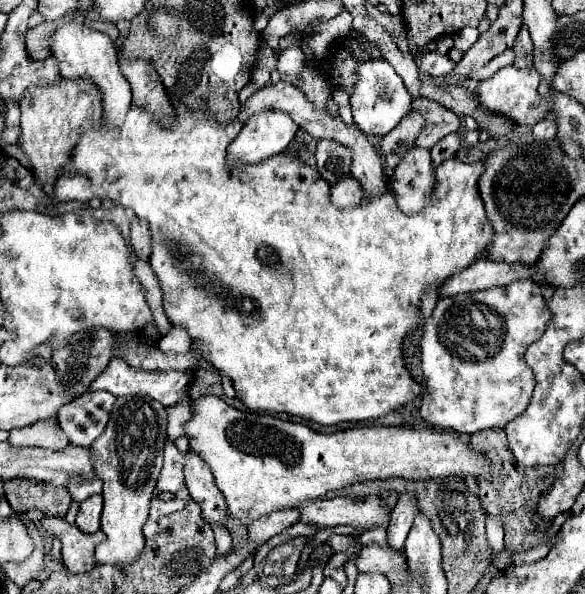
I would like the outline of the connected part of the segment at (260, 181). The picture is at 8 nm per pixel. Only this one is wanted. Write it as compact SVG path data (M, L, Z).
M131 106L127 112L125 124L119 128L109 128L105 120L101 120L97 126L85 126L81 130L81 136L73 148L71 164L77 164L77 172L65 170L57 182L55 182L55 204L65 202L89 202L91 198L111 198L115 204L131 208L141 220L149 222L151 228L151 244L153 252L149 258L149 264L161 284L163 290L163 308L173 326L185 326L189 336L193 338L193 344L201 348L201 356L209 358L209 362L225 372L233 388L237 392L237 398L245 404L251 412L275 412L275 414L291 414L299 418L313 420L321 426L335 426L341 422L363 422L363 420L375 420L379 416L389 414L391 410L407 404L413 400L421 386L409 376L403 356L401 356L401 344L409 330L417 328L419 314L421 314L421 296L427 290L425 284L439 286L449 276L461 272L463 268L471 266L479 258L483 258L487 244L491 242L491 222L485 218L483 202L479 198L477 180L481 176L483 162L477 164L463 164L459 158L445 160L437 174L433 192L429 196L427 206L417 214L403 214L397 206L397 198L393 192L385 192L375 200L369 200L359 206L351 208L337 208L331 204L331 184L321 178L321 174L307 166L301 158L295 156L273 156L267 162L261 164L229 164L227 162L227 146L239 136L243 128L243 122L217 122L209 116L205 108L199 110L187 110L183 116L175 116L173 126L163 126L161 122L153 120L153 114Z

